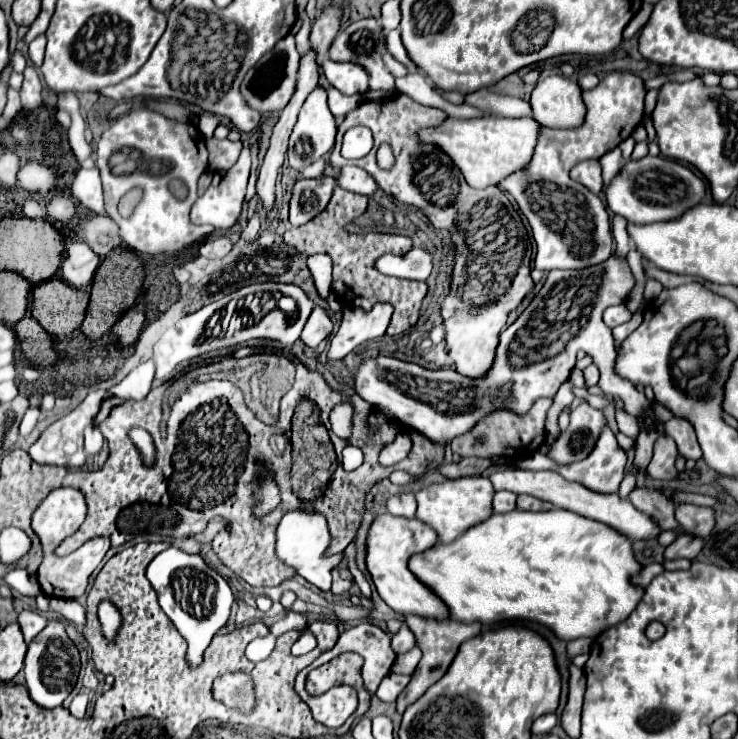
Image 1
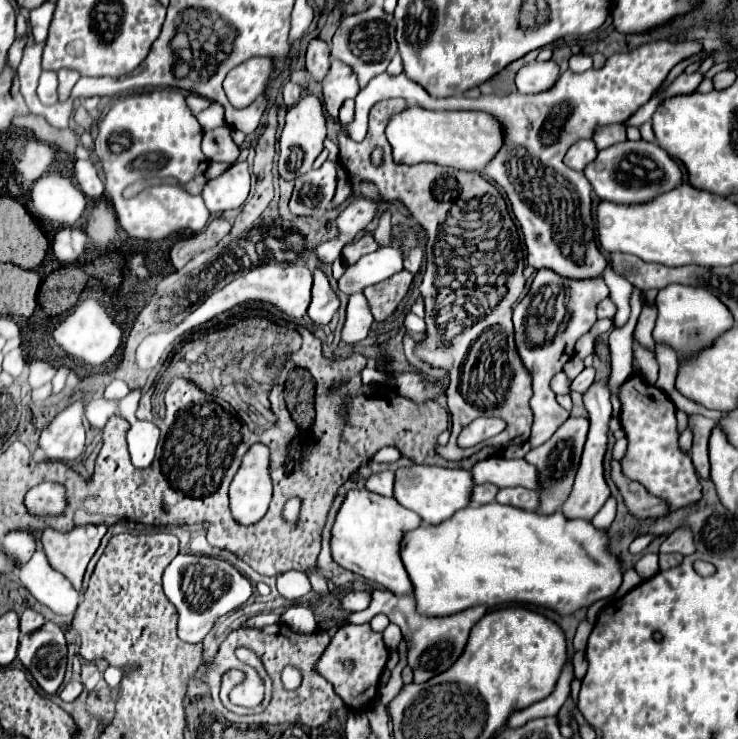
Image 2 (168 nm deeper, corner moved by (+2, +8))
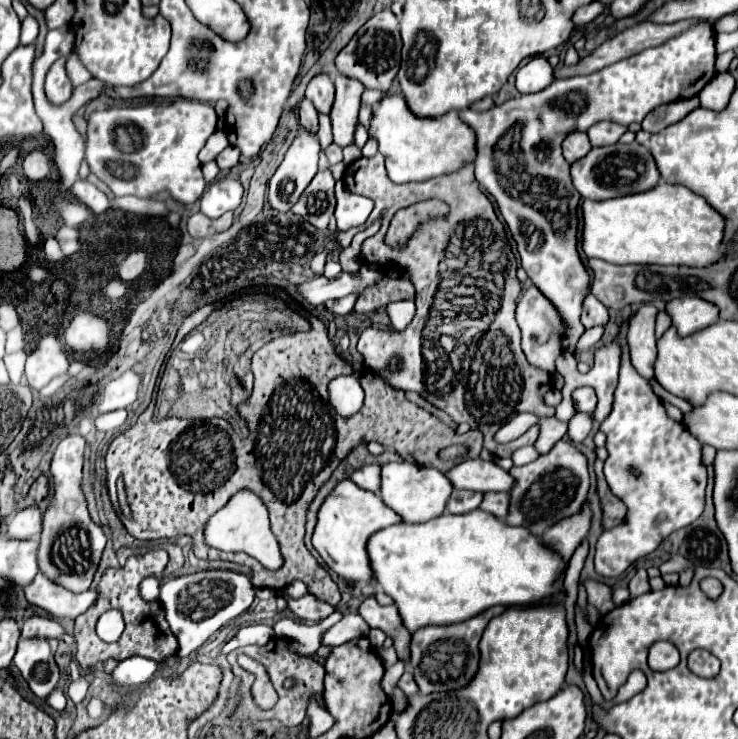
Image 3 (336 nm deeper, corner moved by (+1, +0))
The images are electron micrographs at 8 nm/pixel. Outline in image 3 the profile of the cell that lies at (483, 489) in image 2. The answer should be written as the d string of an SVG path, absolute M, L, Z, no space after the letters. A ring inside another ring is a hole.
M454 490L454 496L450 498L448 512L450 514L466 514L476 508L480 508L484 494L482 492L472 492L472 490Z

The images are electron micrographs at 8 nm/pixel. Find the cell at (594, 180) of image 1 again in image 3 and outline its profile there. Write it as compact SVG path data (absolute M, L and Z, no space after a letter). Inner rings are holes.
M574 132L574 134L570 134L570 136L564 140L562 148L564 148L564 158L566 158L566 162L568 162L568 164L574 164L574 162L580 160L582 156L586 156L592 146L590 146L588 136L586 136L584 132Z

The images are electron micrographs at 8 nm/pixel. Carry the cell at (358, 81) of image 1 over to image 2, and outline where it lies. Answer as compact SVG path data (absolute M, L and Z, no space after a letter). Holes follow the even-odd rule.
M333 60L329 74L323 80L323 98L329 116L337 120L341 104L349 98L355 98L357 92L359 92L359 84L357 84L357 76L353 76L353 70L347 64Z

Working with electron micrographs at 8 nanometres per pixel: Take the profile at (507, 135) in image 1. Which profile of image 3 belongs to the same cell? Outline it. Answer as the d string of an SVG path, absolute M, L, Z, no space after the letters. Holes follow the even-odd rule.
M400 94L384 98L378 110L374 110L370 136L378 140L378 150L386 158L388 178L396 184L424 182L452 174L464 168L464 164L474 164L476 160L476 134L458 118L458 112L452 110L438 118L420 118L408 108Z

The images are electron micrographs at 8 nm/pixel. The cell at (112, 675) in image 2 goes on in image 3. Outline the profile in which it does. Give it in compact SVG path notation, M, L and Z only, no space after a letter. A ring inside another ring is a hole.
M132 656L122 660L114 670L112 670L112 684L118 688L136 688L146 684L156 672L156 662L142 658L142 656Z

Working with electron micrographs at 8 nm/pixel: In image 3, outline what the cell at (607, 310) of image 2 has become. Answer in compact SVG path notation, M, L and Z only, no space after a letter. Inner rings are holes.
M592 294L586 296L584 304L582 304L582 324L584 328L592 328L592 326L606 326L606 322L610 320L608 316L608 308L600 304L598 298L594 298Z

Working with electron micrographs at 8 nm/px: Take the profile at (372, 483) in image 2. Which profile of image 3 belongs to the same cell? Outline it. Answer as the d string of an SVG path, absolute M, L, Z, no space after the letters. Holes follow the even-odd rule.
M370 464L370 466L364 466L360 470L354 470L350 474L352 482L356 482L362 490L370 490L374 494L380 494L380 466L376 464Z

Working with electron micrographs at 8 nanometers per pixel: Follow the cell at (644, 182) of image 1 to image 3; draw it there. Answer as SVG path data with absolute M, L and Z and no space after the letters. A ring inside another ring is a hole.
M616 142L606 148L592 148L588 156L572 164L570 172L572 172L572 182L576 190L582 194L582 198L588 198L588 200L612 200L618 196L640 194L640 192L652 190L660 182L660 172L654 162L654 156L646 146L638 142L632 142L632 144Z

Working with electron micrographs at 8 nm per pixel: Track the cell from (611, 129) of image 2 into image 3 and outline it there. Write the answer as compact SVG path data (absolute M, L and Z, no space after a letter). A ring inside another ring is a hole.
M598 122L588 130L588 138L592 146L610 146L618 142L624 132L626 132L626 126L620 126L614 122Z

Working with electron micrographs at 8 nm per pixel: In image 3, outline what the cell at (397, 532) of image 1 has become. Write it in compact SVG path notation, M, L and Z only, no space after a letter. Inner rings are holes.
M352 480L340 482L332 494L324 500L318 512L318 524L312 536L314 548L320 552L328 568L348 582L374 582L374 570L368 556L368 540L382 528L400 524L402 518L390 510L380 496L358 488Z

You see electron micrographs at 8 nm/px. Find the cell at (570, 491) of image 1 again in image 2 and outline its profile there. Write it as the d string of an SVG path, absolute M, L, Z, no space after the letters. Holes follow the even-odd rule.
M499 456L485 458L471 468L471 476L475 484L497 484L499 488L523 486L529 490L537 490L537 470L525 460L507 460Z

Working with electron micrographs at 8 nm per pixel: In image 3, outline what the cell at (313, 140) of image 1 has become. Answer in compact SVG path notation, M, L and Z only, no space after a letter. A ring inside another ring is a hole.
M302 130L302 134L298 134L292 140L276 174L270 178L268 202L274 210L288 212L292 208L292 204L310 184L312 176L318 172L318 158L320 158L320 142L316 134ZM288 182L294 182L294 190L288 196L284 196L286 194L284 186Z

